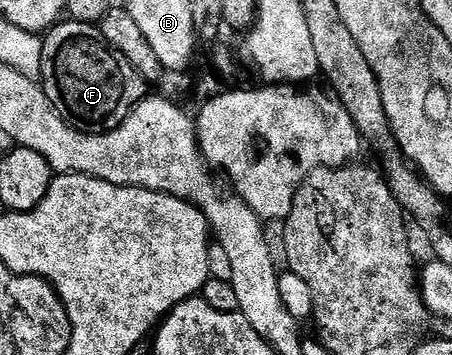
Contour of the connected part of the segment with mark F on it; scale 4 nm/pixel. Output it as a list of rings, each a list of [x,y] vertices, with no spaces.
[[[70,19],[60,20],[46,30],[39,77],[49,103],[53,103],[53,107],[71,124],[72,129],[80,129],[82,133],[108,133],[119,129],[149,93],[147,80],[133,71],[133,63],[129,63],[129,59],[116,54],[98,27]]]

